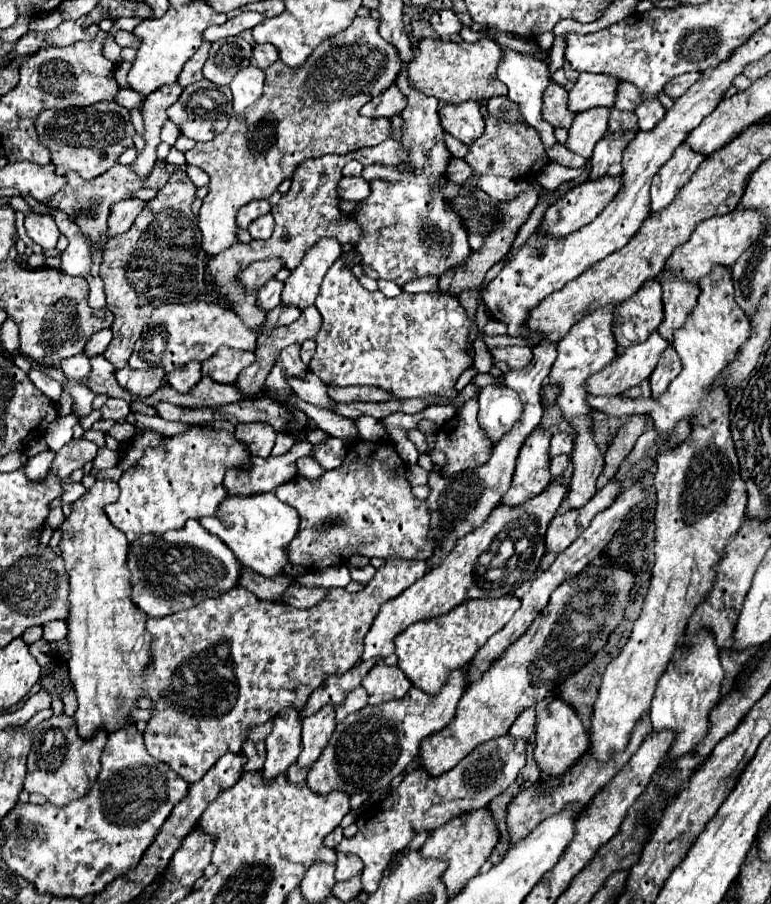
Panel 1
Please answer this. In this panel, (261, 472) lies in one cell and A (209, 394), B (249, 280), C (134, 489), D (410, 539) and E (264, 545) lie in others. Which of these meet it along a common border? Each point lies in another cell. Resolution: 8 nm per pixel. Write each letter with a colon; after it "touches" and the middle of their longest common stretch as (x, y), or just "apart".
A: apart
B: apart
C: touches (234, 468)
D: touches (284, 483)
E: touches (250, 495)

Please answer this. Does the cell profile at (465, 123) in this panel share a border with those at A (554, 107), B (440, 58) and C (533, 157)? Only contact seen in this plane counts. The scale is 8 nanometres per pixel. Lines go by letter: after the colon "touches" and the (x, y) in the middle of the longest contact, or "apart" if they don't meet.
A: apart
B: touches (461, 102)
C: touches (481, 134)

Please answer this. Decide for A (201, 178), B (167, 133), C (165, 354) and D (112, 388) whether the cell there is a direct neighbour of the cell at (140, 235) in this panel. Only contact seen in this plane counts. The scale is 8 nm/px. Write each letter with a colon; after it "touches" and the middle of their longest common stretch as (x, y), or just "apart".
A: touches (191, 180)
B: apart
C: touches (149, 320)
D: touches (109, 360)

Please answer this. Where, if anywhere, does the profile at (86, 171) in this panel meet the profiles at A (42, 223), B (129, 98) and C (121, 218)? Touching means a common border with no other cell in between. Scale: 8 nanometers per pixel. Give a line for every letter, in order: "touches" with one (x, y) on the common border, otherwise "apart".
A: apart
B: touches (122, 105)
C: apart

